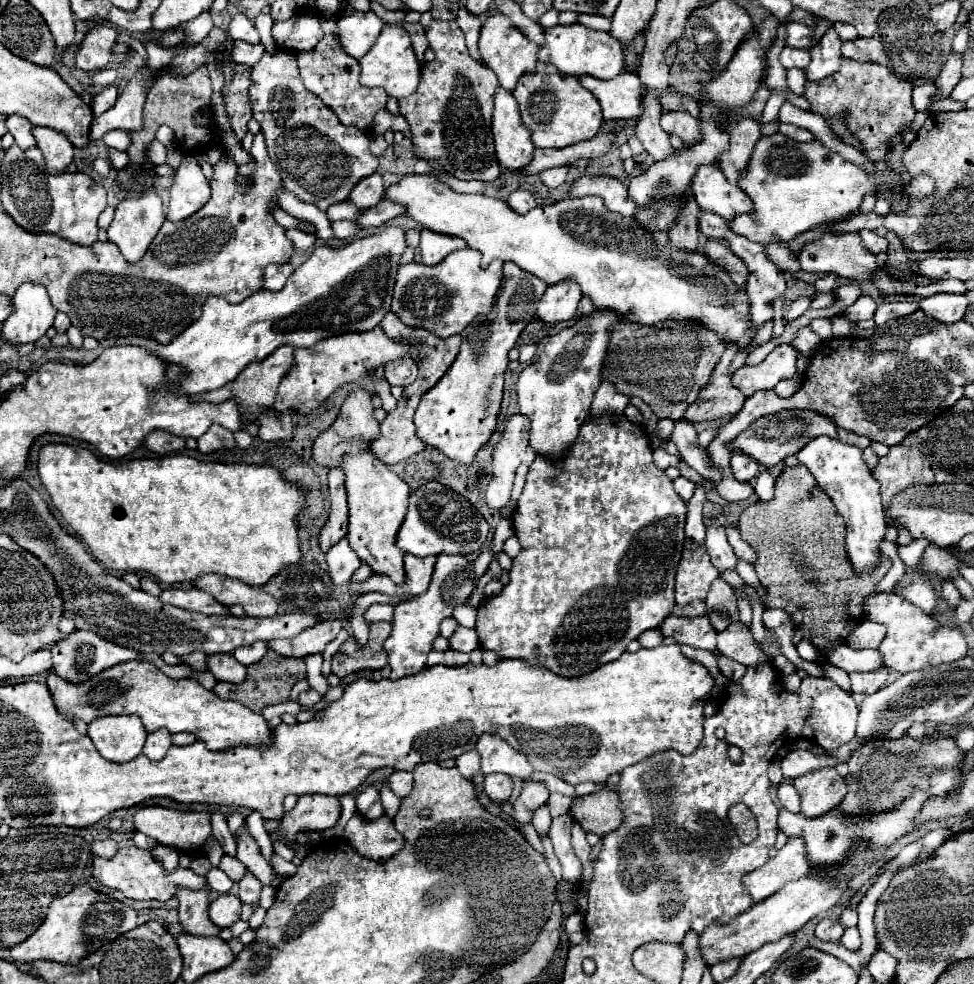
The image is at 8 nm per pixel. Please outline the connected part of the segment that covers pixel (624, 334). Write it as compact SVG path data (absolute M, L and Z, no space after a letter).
M665 320L653 326L637 326L635 322L621 322L621 326L613 328L613 338L603 362L603 380L609 380L617 386L619 392L627 396L639 396L645 400L651 410L659 418L683 418L685 410L697 398L697 392L709 380L711 370L719 362L725 350L725 342L713 334L713 330L705 330L705 326L695 326L695 322L673 322Z

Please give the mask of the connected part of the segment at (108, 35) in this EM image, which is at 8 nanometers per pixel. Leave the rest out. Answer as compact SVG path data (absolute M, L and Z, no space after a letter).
M95 22L91 32L85 34L79 50L75 52L75 64L81 70L101 70L111 68L115 64L123 64L127 60L125 54L111 56L111 46L115 44L117 30L113 26L105 26Z

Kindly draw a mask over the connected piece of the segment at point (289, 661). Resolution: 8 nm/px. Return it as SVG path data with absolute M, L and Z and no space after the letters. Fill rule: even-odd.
M269 650L257 664L247 667L247 678L241 684L231 682L217 682L213 692L225 700L237 700L245 704L249 710L261 714L261 710L269 704L287 702L289 694L295 682L306 678L306 665L301 658L285 657L273 650Z

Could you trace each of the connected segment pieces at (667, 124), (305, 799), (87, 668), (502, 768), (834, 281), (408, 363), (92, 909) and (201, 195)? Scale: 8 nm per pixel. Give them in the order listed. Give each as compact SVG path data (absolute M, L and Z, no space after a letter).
M663 110L659 124L665 132L675 132L685 144L693 144L701 140L697 118L685 114L685 110Z
M307 794L299 796L297 806L291 812L285 812L285 816L279 822L281 836L287 842L295 842L295 836L305 830L317 830L323 832L339 820L341 804L335 796L321 796L321 794Z
M75 630L73 634L69 634L67 638L59 640L53 648L53 672L59 674L59 678L67 680L67 682L87 682L91 676L99 674L101 670L107 670L109 666L127 662L127 660L149 660L157 666L157 662L161 660L159 654L149 654L149 652L135 652L129 650L127 646L117 646L115 642L109 642L97 634L93 634L91 630Z
M483 734L477 740L477 752L481 756L481 772L501 772L507 776L519 776L521 780L531 778L533 768L527 762L525 754L517 752L513 746L509 746L501 736Z
M826 274L817 279L817 282L815 282L815 290L821 290L821 292L831 292L831 290L835 290L838 284L842 281L844 280L839 278L837 274Z
M399 358L385 366L385 378L391 386L409 386L417 378L417 362L413 358Z
M89 884L75 886L65 898L53 900L49 912L39 926L25 942L11 948L11 958L15 962L33 962L33 960L53 960L53 962L79 962L89 952L97 950L103 942L115 940L117 936L133 930L137 926L137 910L131 906L113 900L111 896L93 890Z
M187 154L173 178L167 220L179 222L179 220L189 218L201 206L207 204L209 196L211 196L209 182L205 180L201 166L197 164L195 156Z

